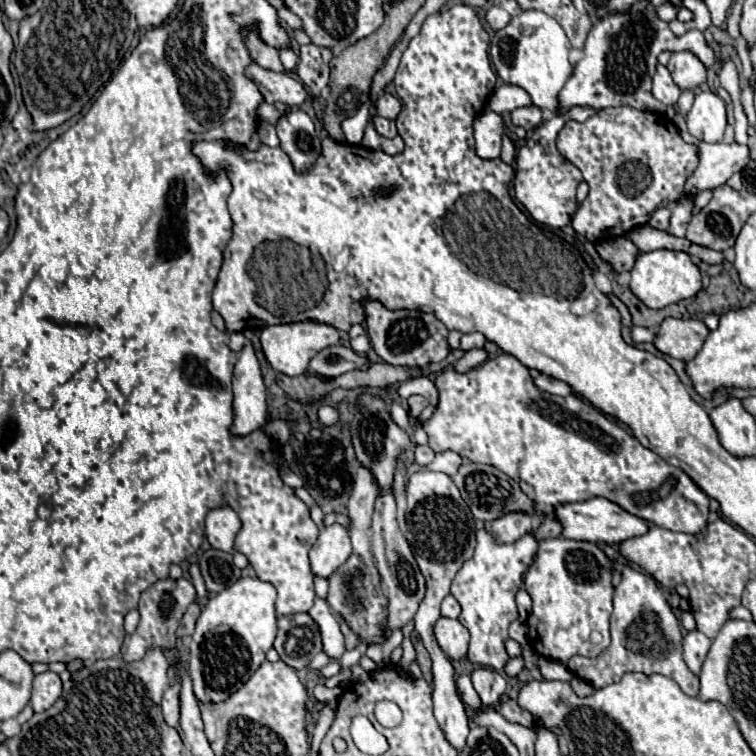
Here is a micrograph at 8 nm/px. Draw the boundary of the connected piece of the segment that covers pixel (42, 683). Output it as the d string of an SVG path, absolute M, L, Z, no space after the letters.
M45 671L41 675L35 675L31 695L31 707L35 709L35 713L49 709L59 697L61 697L61 679L57 673Z

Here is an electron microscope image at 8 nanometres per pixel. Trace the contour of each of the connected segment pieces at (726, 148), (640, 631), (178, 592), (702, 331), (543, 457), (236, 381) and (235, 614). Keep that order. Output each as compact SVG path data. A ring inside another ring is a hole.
M676 113L672 121L680 131L683 140L689 144L699 145L701 161L693 175L687 179L683 195L697 197L701 191L715 191L725 185L727 179L741 171L749 161L747 145L725 145L725 143L705 143L695 139L689 132L685 118Z
M623 565L621 583L615 587L611 615L611 645L597 657L571 657L567 667L579 679L593 683L593 687L605 687L617 683L627 671L659 673L677 681L677 685L691 697L699 693L699 677L693 675L681 655L681 631L679 621L673 615L663 591L653 577L643 571Z
M181 577L175 581L171 579L163 579L163 581L157 581L157 585L151 585L151 589L147 589L145 593L141 593L141 601L139 601L139 613L141 613L141 621L135 629L135 633L129 633L125 635L125 641L123 641L123 647L121 647L121 655L125 661L137 661L145 655L147 649L151 647L161 647L161 649L169 649L169 647L175 647L175 631L177 631L177 625L179 625L179 619L183 617L185 609L197 601L197 593L195 593L195 587L189 579Z
M667 317L659 325L653 343L663 355L689 361L701 351L707 335L709 335L709 329L699 319Z
M499 355L467 373L445 369L437 373L435 385L439 391L439 403L431 419L423 425L429 435L429 447L435 453L453 451L473 463L493 465L513 477L521 491L533 501L537 515L551 515L559 503L605 497L621 509L669 531L699 533L707 525L709 497L683 469L669 465L657 453L643 447L635 435L607 419L607 415L591 407L587 399L579 395L559 397L541 391L533 383L529 369L517 357Z
M245 345L233 371L233 425L231 435L245 437L267 421L267 393L251 345Z
M241 577L209 599L189 643L189 675L199 703L221 703L229 699L265 661L265 653L277 637L275 597L277 591L273 585L257 577Z

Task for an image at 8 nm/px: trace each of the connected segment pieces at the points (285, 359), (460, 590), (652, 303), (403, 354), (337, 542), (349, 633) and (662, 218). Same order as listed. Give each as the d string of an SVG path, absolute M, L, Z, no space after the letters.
M313 321L293 323L293 325L275 325L275 327L265 327L261 331L261 347L269 365L273 367L275 373L285 373L285 375L305 373L311 357L317 355L321 349L335 345L337 341L339 341L337 329L329 325L317 325Z
M481 529L477 531L477 549L473 557L461 567L451 583L451 595L461 605L459 621L469 629L471 643L467 659L473 665L489 667L495 671L503 671L509 655L505 651L507 627L517 619L515 595L523 585L523 575L531 567L537 555L537 539L535 535L525 535L515 543L495 543L491 533Z
M657 249L649 253L641 253L631 271L631 291L651 309L663 309L671 303L695 297L701 289L701 275L697 265L691 261L687 253Z
M363 299L361 305L365 311L367 335L371 347L385 363L401 365L401 367L423 367L431 363L441 363L449 355L451 351L447 343L449 329L433 313L409 311L409 309L391 311L385 305L381 305L381 301L373 301L373 299Z
M331 525L321 529L317 543L309 551L311 571L315 577L329 579L351 555L349 533L343 525Z
M339 619L339 625L341 625L341 633L345 635L345 647L347 647L347 649L355 649L355 647L361 643L361 637L355 635L355 631L347 625L345 619Z
M667 207L657 209L657 211L651 215L651 219L649 219L647 225L655 227L655 229L659 229L659 231L665 231L665 225L669 225L669 213L671 213L671 211L669 211Z

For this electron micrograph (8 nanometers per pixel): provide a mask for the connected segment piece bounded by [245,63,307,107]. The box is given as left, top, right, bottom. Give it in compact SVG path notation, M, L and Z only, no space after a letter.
M251 63L245 67L245 75L259 87L261 95L269 103L281 101L281 103L293 107L293 105L301 105L307 99L307 91L303 87L303 83L289 77L287 73L275 73L275 71L263 69L257 63Z

